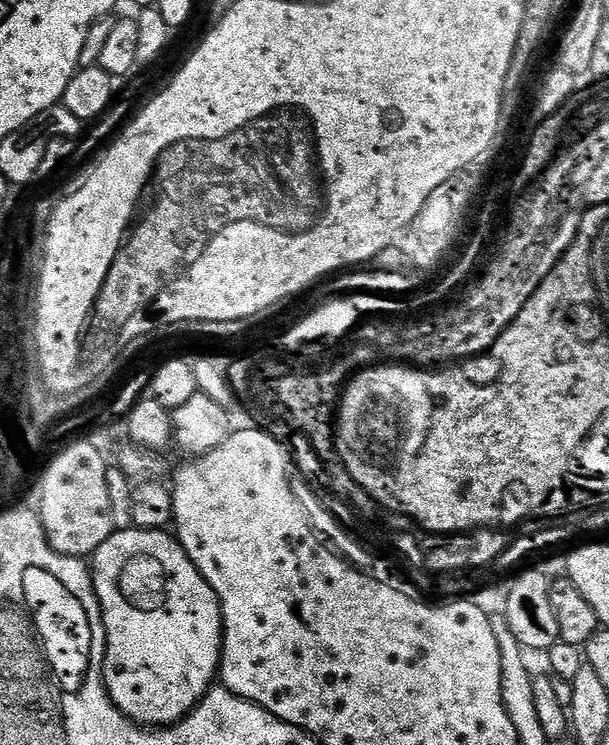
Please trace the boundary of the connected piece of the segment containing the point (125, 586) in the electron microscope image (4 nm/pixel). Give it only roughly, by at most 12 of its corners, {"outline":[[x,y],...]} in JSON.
{"outline":[[175,535],[94,553],[104,689],[141,726],[220,670],[220,600]]}

